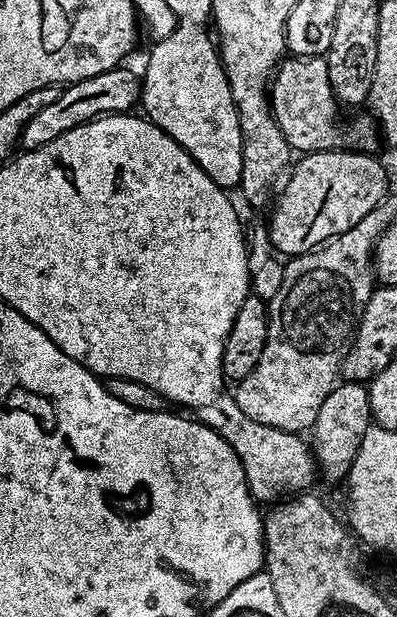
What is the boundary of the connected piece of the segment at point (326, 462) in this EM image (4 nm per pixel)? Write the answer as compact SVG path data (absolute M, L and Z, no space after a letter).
M339 382L324 405L320 405L320 413L312 428L312 447L316 452L316 463L321 474L323 471L330 479L345 480L360 449L360 441L364 441L364 433L371 425L369 390L360 383Z

